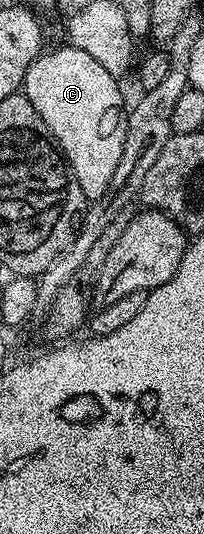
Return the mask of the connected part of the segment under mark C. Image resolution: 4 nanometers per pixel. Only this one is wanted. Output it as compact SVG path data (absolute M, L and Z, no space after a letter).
M70 46L44 51L29 66L23 79L21 89L24 96L33 102L33 110L41 114L41 122L55 139L63 159L66 160L71 175L77 186L81 186L84 201L100 200L109 190L109 181L113 178L113 170L117 170L117 161L121 159L121 150L125 146L125 107L123 108L123 92L119 89L120 81L109 74L92 55Z

